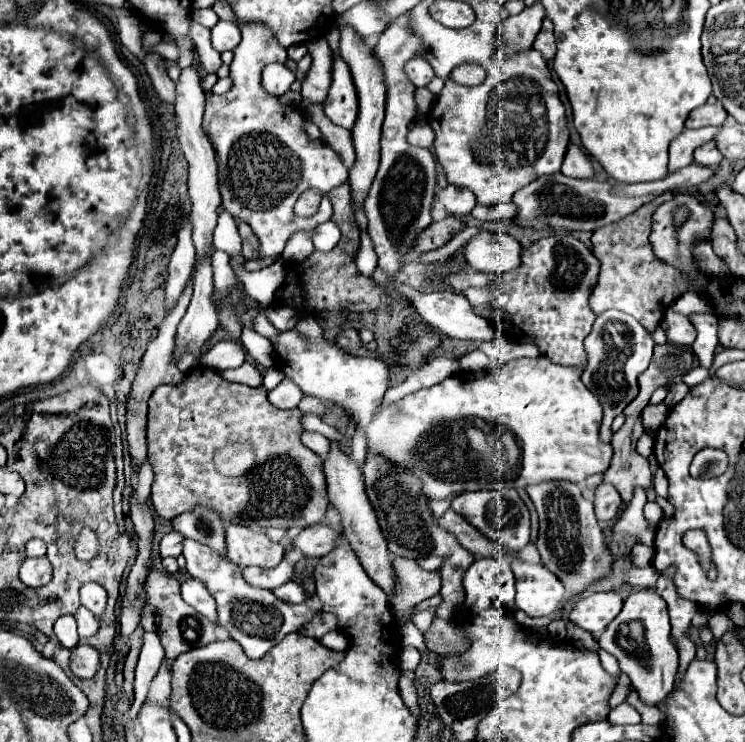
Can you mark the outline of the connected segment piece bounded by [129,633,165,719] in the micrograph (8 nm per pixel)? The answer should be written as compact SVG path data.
M145 633L137 669L135 669L135 701L129 709L131 719L135 719L139 715L139 709L141 709L141 705L147 697L147 691L149 691L149 683L157 675L163 659L165 659L165 651L163 651L163 645L161 645L157 633Z

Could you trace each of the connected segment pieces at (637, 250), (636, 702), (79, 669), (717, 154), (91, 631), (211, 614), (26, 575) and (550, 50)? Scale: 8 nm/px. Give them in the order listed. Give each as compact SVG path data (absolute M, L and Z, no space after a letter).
M667 191L667 193L659 195L657 199L653 199L651 203L640 207L629 217L613 223L611 227L601 227L593 233L591 251L599 259L601 271L599 271L597 287L593 289L593 293L589 297L589 303L597 315L601 315L607 309L619 309L619 311L625 311L631 317L635 317L639 323L643 323L645 329L649 329L653 333L655 327L661 323L663 313L669 309L669 305L673 305L673 301L679 295L683 295L685 291L691 289L683 281L681 273L675 271L673 267L661 263L649 247L651 215L653 215L655 207L659 207L663 201L667 201L667 197L673 197L673 193Z
M634 689L627 697L626 701L633 705L641 715L641 722L647 725L661 725L666 720L666 716L656 707L645 705L640 699L637 691Z
M77 645L71 653L71 671L79 679L95 677L99 669L99 653L91 645Z
M711 139L709 143L697 147L697 151L695 151L695 161L697 161L699 165L705 165L705 167L713 167L713 169L715 169L715 167L721 163L721 159L723 159L723 155L721 155L721 151L717 149L715 139Z
M79 607L75 619L77 619L77 623L79 623L79 637L93 637L93 635L97 633L99 621L97 621L97 617L95 617L89 609Z
M187 579L181 585L181 595L183 599L195 607L201 615L205 615L209 621L217 623L217 609L215 609L215 599L209 595L207 587L203 583L197 583L197 579Z
M37 557L37 559L25 559L21 565L21 581L27 587L43 587L51 581L51 563L47 557Z
M549 19L543 21L543 27L533 43L533 49L539 51L545 61L551 61L555 57L555 35L553 35L553 23L549 23Z

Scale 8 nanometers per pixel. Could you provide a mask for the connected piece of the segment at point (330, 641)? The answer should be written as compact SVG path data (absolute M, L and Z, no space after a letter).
M335 629L335 631L325 633L325 635L321 637L321 643L323 643L325 647L329 647L329 649L347 649L347 647L349 647L349 637L347 637L343 631Z

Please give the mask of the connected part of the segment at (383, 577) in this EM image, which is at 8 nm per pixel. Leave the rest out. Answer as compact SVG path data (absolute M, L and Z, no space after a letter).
M331 443L331 451L323 463L323 471L327 477L327 493L331 505L341 513L341 525L343 525L343 537L351 543L351 549L359 557L365 573L385 591L393 591L393 569L391 569L391 557L387 551L387 543L381 535L377 515L367 499L361 469L351 459L351 455L345 455L337 443Z

